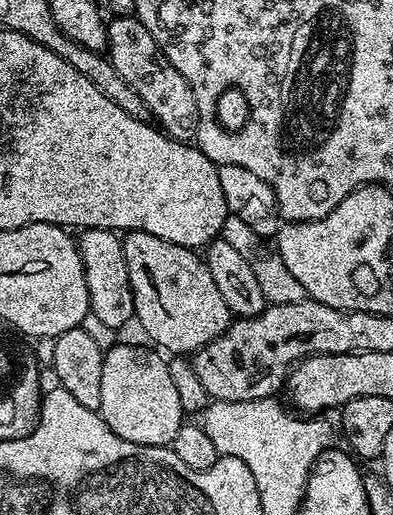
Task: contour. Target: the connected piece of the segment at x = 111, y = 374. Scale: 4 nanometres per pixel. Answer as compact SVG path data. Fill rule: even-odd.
M115 345L104 352L101 407L97 412L121 439L138 445L167 447L185 424L185 414L177 395L177 383L173 383L170 364L166 360L163 362L164 354L143 345Z

